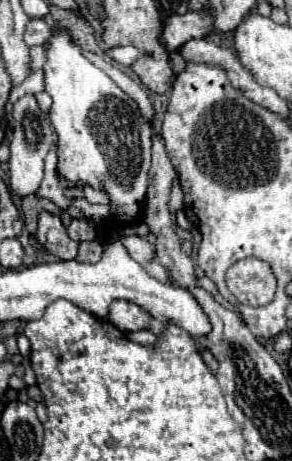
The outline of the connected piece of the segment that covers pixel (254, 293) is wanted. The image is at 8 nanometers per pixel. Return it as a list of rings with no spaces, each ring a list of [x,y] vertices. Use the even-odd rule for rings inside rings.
[[[246,258],[236,262],[228,270],[226,282],[230,292],[238,298],[238,302],[250,306],[268,304],[274,298],[276,290],[276,278],[270,266],[256,258]]]

